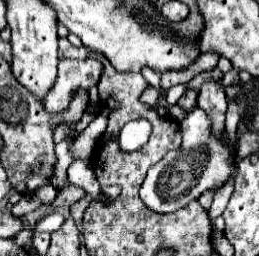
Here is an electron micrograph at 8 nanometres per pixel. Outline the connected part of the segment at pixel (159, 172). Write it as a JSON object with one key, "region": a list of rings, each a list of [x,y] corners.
{"region":[[[194,107],[180,123],[180,131],[182,147],[174,153],[176,157],[158,161],[158,165],[148,171],[140,187],[140,199],[156,213],[178,211],[186,203],[198,199],[204,191],[218,191],[232,177],[234,165],[238,161],[237,145],[230,147],[226,134],[218,137],[212,133],[210,117],[202,109]]]}

